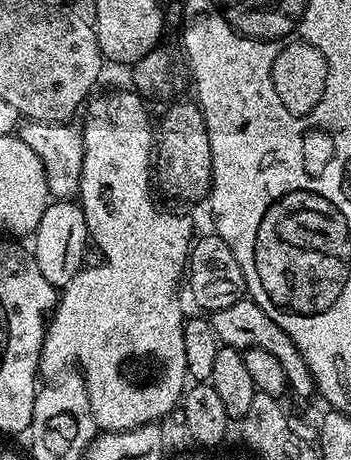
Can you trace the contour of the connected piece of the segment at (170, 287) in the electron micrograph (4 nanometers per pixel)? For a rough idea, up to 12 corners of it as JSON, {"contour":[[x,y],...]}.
{"contour":[[133,90],[80,123],[102,255],[61,289],[94,423],[162,422],[188,384],[178,301],[194,224],[150,197]]}

